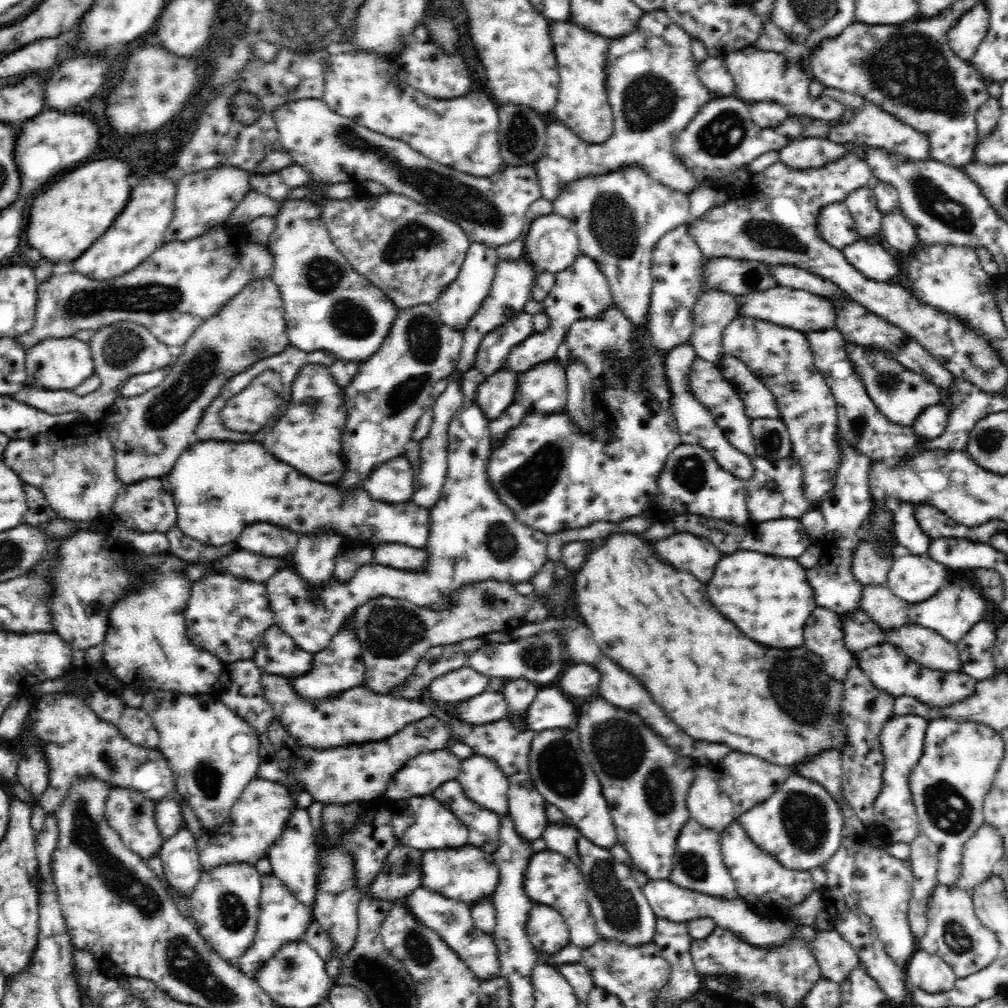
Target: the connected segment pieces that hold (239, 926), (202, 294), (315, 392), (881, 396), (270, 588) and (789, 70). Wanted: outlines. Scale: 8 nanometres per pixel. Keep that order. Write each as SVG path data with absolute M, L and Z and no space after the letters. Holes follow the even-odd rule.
M228 863L206 869L188 902L188 911L202 939L226 962L236 963L253 946L259 921L261 875L250 863Z
M227 224L208 230L206 234L192 238L189 242L173 241L156 249L137 267L117 277L96 279L71 268L62 274L53 274L37 286L34 322L24 333L12 339L21 346L24 355L38 342L46 338L70 338L80 330L100 330L118 322L134 322L143 326L162 344L178 350L208 318L213 317L222 306L236 296L246 283L256 277L271 275L273 256L267 245L254 245L247 238L244 226Z
M308 363L292 377L291 402L282 418L264 438L264 448L279 462L289 465L314 481L338 484L346 476L347 459L343 448L347 410L334 375L324 364ZM302 428L302 432L292 432Z
M845 341L844 348L868 396L891 422L912 426L924 409L942 402L942 394L937 385L931 383L925 376L906 368L890 353L850 341Z
M522 310L504 325L482 338L474 366L456 380L462 387L464 402L449 427L448 479L442 497L428 511L429 533L426 550L431 562L426 570L406 572L380 565L367 565L356 570L348 584L330 580L320 592L307 590L307 584L290 568L280 569L266 582L270 606L278 625L306 652L317 653L328 648L330 641L345 624L349 614L362 603L378 595L400 598L426 610L454 608L454 596L462 586L480 582L508 582L512 586L531 582L549 561L548 533L529 527L499 498L492 485L488 467L492 442L490 419L478 414L478 386L492 374L506 368L511 350L534 333L534 315ZM314 597L314 600L311 598Z
M753 45L742 50L727 53L723 61L734 80L732 96L750 102L774 101L786 105L790 117L808 115L810 118L833 121L843 113L846 103L830 98L827 95L813 100L809 97L811 79L804 74L798 64L792 64L784 53L762 52Z

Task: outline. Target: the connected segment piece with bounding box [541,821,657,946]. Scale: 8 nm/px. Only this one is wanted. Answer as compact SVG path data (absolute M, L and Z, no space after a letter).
M562 821L549 822L541 838L548 849L566 855L582 871L588 882L589 906L601 938L631 946L653 941L657 916L628 866L618 862L609 850L590 842L574 825Z

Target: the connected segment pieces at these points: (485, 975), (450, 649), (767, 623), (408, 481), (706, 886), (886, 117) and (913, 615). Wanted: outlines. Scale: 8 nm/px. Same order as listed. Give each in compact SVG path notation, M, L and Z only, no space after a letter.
M425 887L416 888L412 894L404 898L411 914L415 915L424 926L434 930L442 941L450 947L459 958L474 973L480 981L492 981L501 978L501 963L498 959L498 946L493 934L483 932L473 925L471 920L470 905L468 903L445 898L434 894Z
M476 637L460 644L437 646L427 650L424 656L417 660L417 665L405 681L387 690L386 696L396 699L419 701L429 688L431 680L439 674L464 667L468 651L480 648L486 642Z
M757 551L736 552L732 556L724 556L722 562L718 562L716 578L710 582L712 592L716 596L712 598L714 606L732 620L748 638L752 638L758 644L786 650L786 648L802 648L804 646L804 628L808 624L812 612L818 607L814 589L807 579L807 570L794 558L772 558L766 554L758 554Z
M403 455L376 466L362 482L363 490L376 501L406 503L414 494L412 467Z
M694 818L682 825L678 833L673 854L673 868L670 871L668 882L684 890L692 890L700 894L707 894L716 899L734 901L739 898L735 882L726 868L721 855L721 833L707 829Z
M848 95L846 103L853 108L854 116L847 124L830 127L827 132L827 137L830 140L840 144L856 140L899 154L903 158L923 159L931 157L929 156L929 144L925 134L920 134L917 130L914 130L914 127L902 124L891 114L880 110L873 103L866 105L862 100L862 96Z
M954 574L950 580L940 589L937 590L937 593L928 600L924 602L911 604L909 606L909 617L910 622L914 625L923 626L924 628L931 628L941 634L946 640L950 642L957 643L967 632L970 632L978 622L982 622L982 620L992 620L992 616L996 616L996 614L992 614L990 612L990 603L988 603L986 595L982 593L982 589L976 585L976 581L972 579L972 577L968 576L960 576Z

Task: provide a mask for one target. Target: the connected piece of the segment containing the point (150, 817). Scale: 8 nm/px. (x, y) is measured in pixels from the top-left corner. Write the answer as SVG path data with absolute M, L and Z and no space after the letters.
M111 787L105 802L107 823L117 831L121 841L144 860L159 856L165 842L165 839L160 835L158 825L156 825L155 803L143 792L122 787Z

